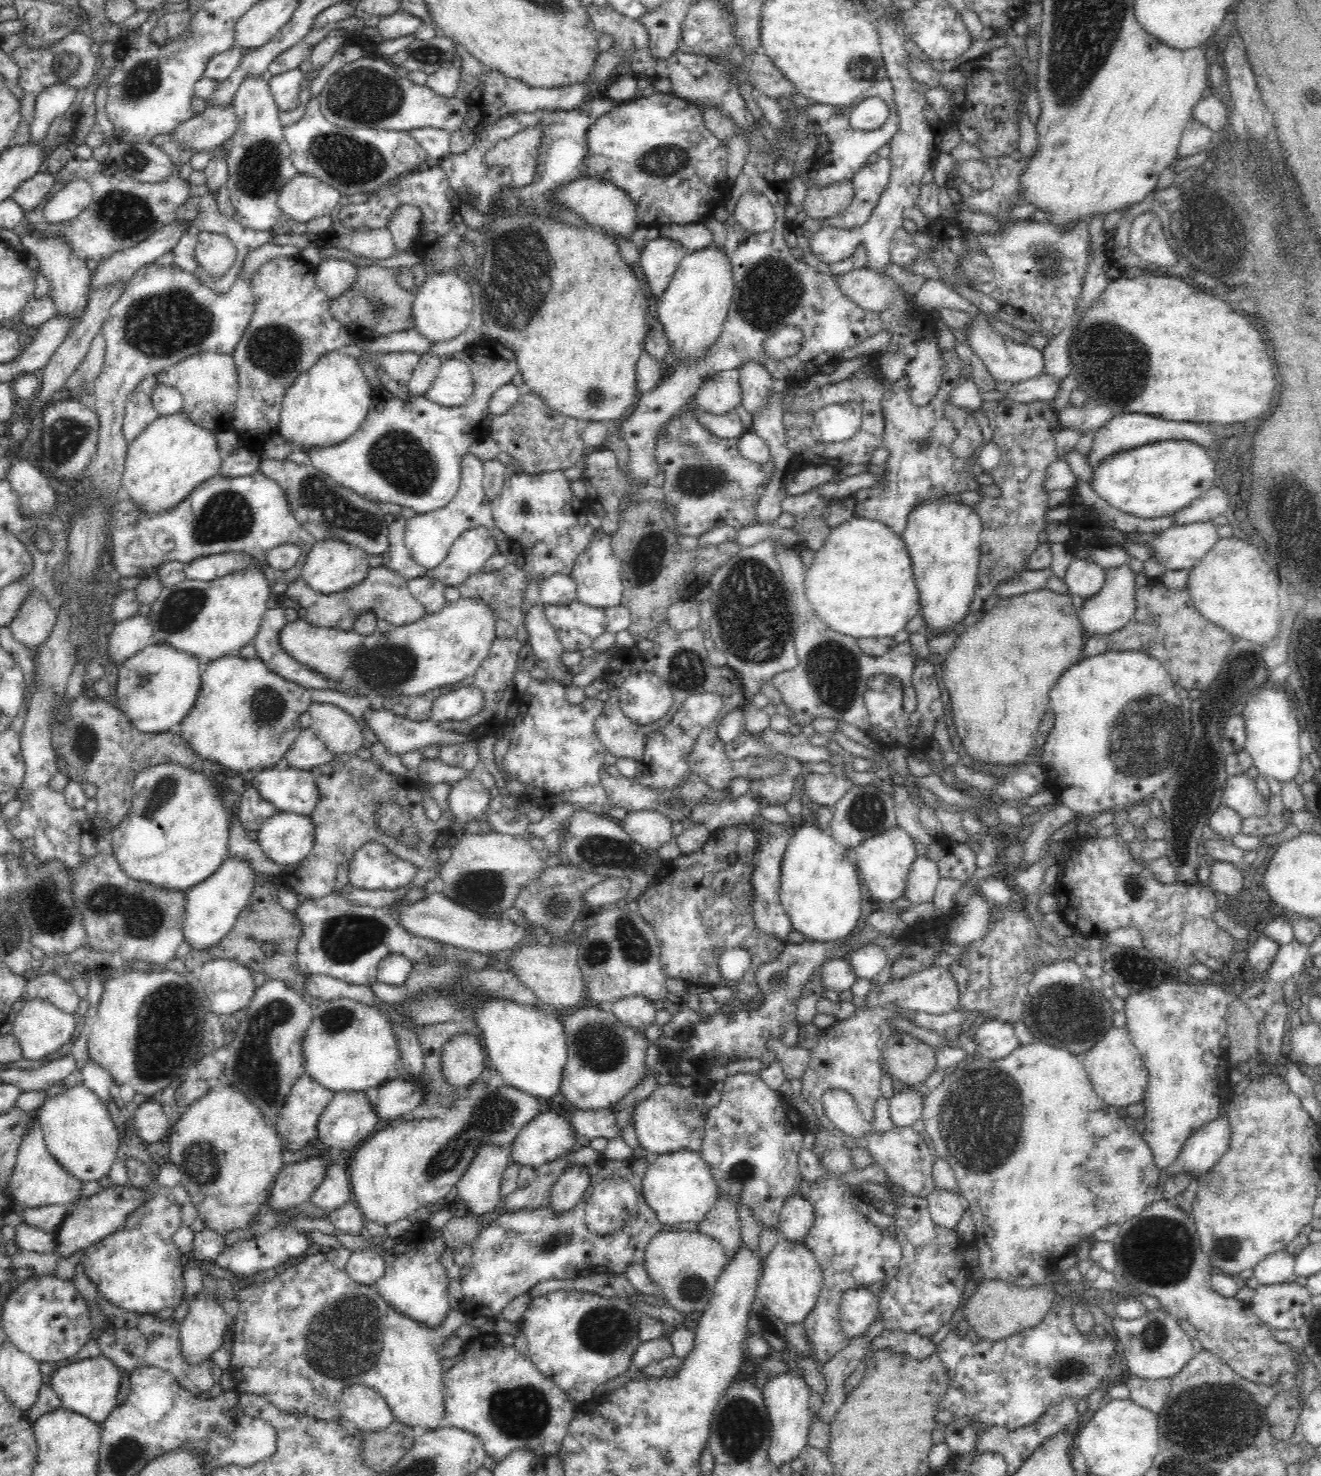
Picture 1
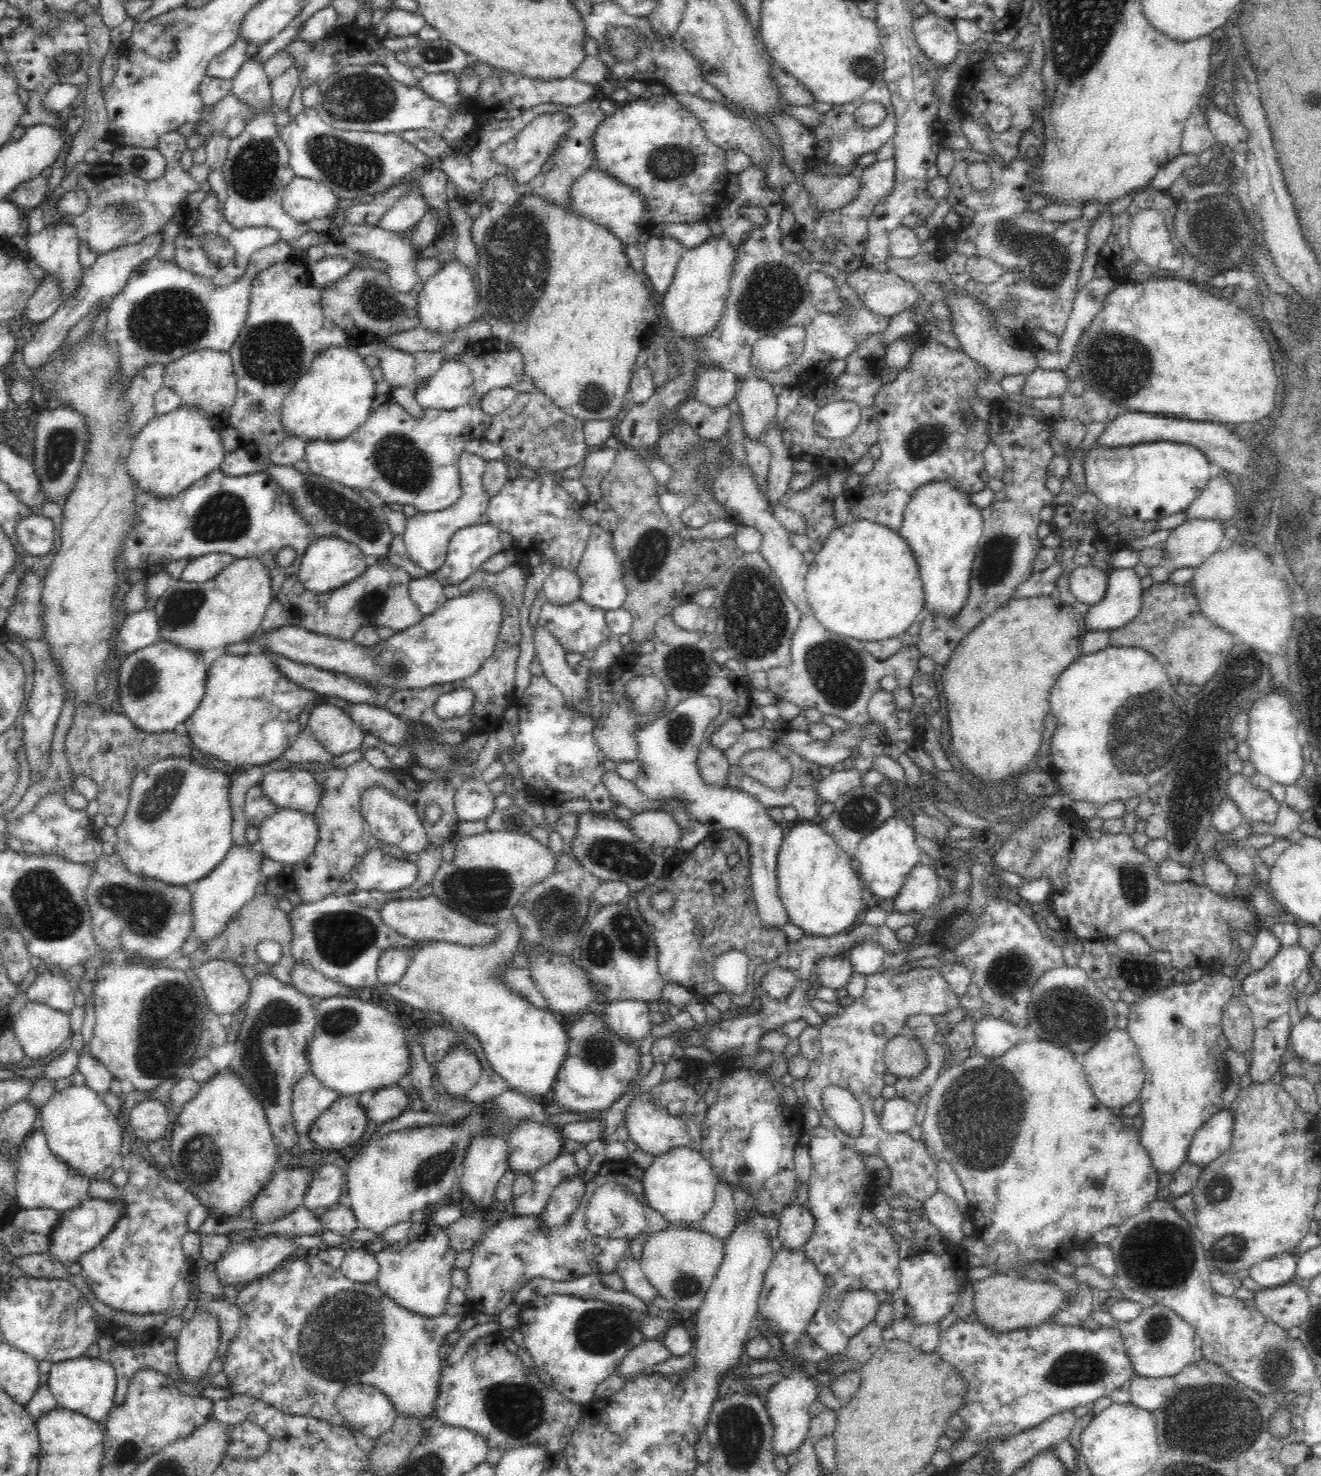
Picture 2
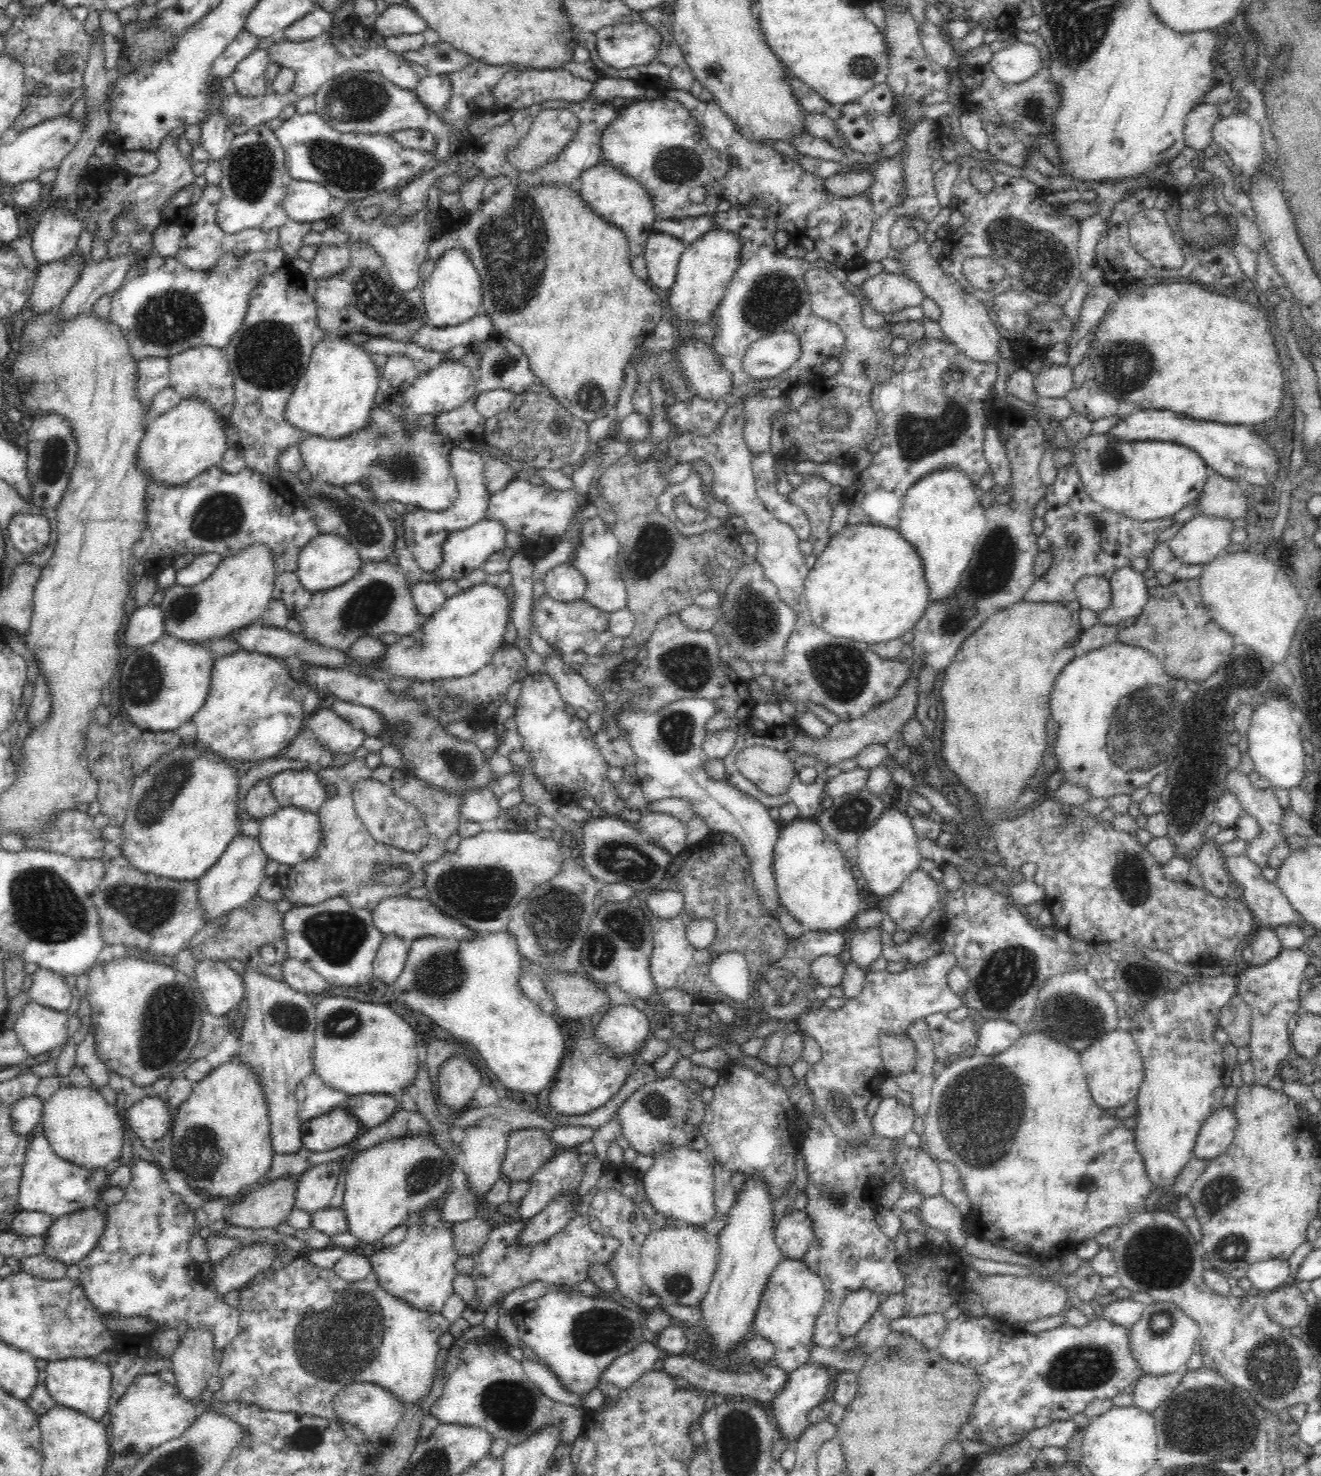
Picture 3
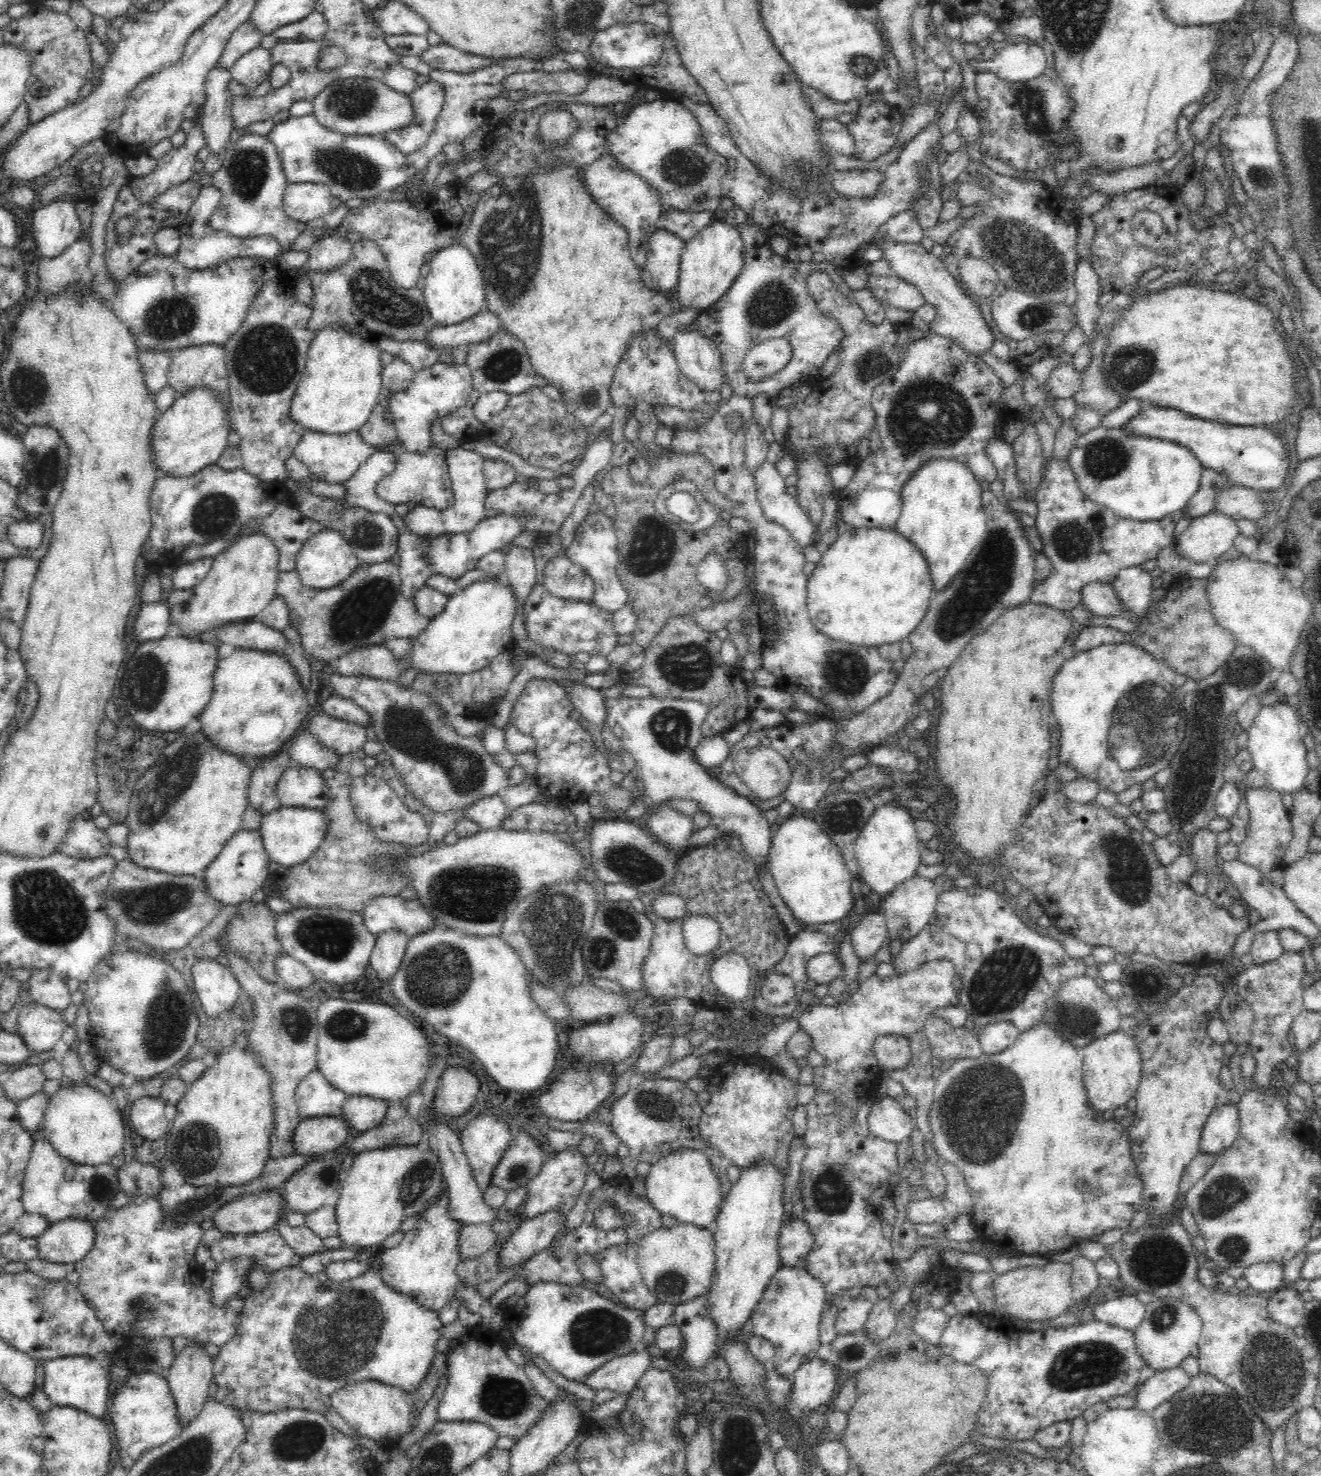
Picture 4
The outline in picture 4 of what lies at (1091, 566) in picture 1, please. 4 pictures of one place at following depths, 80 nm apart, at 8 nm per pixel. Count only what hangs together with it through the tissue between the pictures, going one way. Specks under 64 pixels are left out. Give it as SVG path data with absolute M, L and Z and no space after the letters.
M1089 582L1082 591L1082 605L1096 616L1122 616L1135 620L1135 616L1125 610L1112 584Z

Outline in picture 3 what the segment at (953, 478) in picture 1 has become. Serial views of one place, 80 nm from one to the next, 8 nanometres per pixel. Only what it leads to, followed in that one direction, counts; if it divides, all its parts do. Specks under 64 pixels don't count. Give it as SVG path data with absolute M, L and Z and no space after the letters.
M924 336L921 340L910 342L903 369L873 388L871 407L876 413L877 437L882 444L871 464L856 474L850 487L843 489L841 503L848 506L847 526L864 524L897 529L903 499L910 486L926 474L947 467L958 467L966 473L976 487L978 498L983 497L985 492L978 488L978 482L986 475L994 476L983 452L983 442L985 426L990 423L993 412L991 402L995 397L992 382L996 382L997 377L998 367L994 366L994 362L982 364L972 360L948 338Z

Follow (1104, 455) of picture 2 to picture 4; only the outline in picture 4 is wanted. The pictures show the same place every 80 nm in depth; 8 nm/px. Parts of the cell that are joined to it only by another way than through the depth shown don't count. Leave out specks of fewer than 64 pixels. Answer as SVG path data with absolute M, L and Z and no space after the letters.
M1097 426L1078 436L1067 462L1076 476L1080 491L1098 505L1114 511L1120 518L1137 521L1160 520L1185 508L1198 491L1205 470L1192 451L1185 446L1160 438L1130 434L1125 428Z

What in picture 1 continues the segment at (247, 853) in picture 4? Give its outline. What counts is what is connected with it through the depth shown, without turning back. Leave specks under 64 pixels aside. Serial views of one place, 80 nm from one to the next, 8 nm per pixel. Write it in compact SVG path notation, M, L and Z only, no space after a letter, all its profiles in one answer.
M228 855L214 874L184 892L186 904L183 932L185 942L192 945L192 949L208 949L218 945L227 932L232 930L232 924L253 893L257 876L258 873L247 860Z

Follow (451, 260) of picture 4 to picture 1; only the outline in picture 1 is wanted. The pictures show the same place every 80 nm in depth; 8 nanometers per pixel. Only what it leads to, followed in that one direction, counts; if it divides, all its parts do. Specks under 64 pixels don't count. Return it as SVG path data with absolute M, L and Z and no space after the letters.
M444 271L428 276L414 292L412 314L415 329L431 342L438 343L458 336L466 330L472 312L470 284L456 271Z

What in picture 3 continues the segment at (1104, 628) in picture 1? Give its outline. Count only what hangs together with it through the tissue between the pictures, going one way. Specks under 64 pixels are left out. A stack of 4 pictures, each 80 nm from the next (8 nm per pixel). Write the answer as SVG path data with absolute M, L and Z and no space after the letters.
M1126 565L1117 570L1109 581L1112 604L1110 608L1097 613L1099 624L1121 626L1123 621L1133 621L1144 611L1149 600L1147 578L1131 565Z

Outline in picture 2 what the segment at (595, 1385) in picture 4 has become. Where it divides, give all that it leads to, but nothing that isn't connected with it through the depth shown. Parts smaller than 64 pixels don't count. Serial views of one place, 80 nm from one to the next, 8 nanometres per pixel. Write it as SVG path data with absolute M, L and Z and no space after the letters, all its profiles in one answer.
M661 1338L644 1339L636 1348L632 1348L620 1364L614 1368L612 1374L624 1378L625 1382L632 1380L636 1375L642 1374L647 1368L660 1364L671 1355L671 1352L662 1343Z

